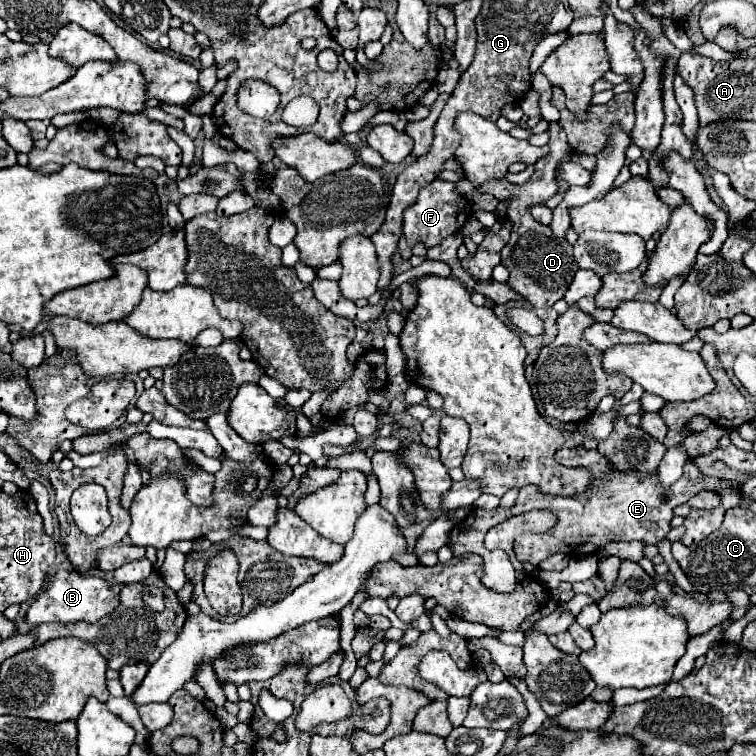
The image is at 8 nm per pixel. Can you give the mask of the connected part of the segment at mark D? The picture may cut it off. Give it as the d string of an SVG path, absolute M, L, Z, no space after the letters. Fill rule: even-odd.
M557 121L549 123L547 133L549 133L549 143L547 143L549 153L535 163L535 173L531 175L527 183L513 185L507 179L493 179L493 183L483 183L483 187L475 187L475 183L469 183L469 179L465 177L455 181L457 193L463 197L473 197L475 193L493 193L497 199L511 201L507 217L513 223L513 231L511 231L511 239L501 251L501 263L509 269L507 285L515 293L519 293L523 299L527 299L533 307L551 307L555 301L559 301L575 275L573 247L565 239L555 237L551 227L537 223L529 213L531 205L543 203L547 197L551 197L557 191L555 167L559 165L559 161L563 161L571 153L565 129Z

